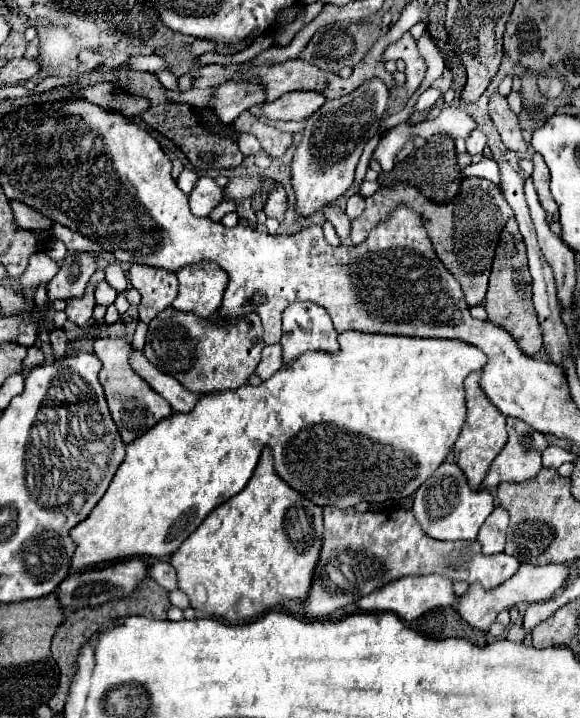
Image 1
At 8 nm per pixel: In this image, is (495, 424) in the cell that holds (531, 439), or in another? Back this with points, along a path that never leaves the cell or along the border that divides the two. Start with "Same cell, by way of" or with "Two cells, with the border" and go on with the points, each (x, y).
Two cells, with the border (482, 488), (482, 480), (486, 477), (494, 458), (500, 454), (507, 444), (507, 417)

